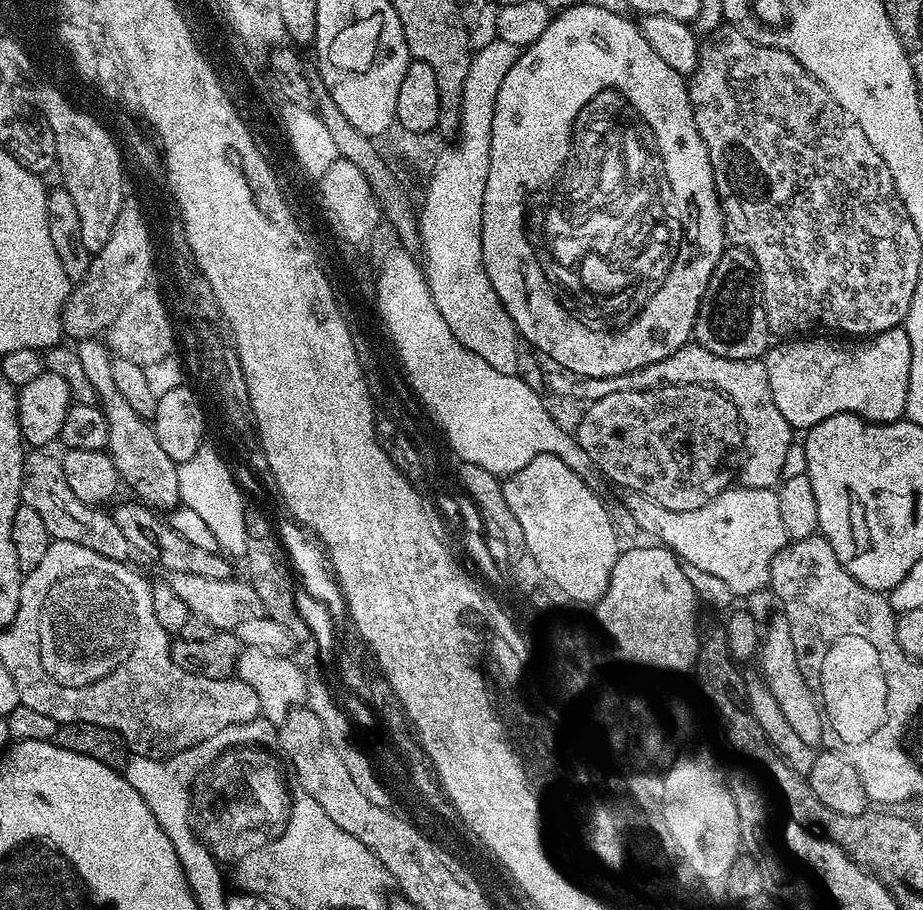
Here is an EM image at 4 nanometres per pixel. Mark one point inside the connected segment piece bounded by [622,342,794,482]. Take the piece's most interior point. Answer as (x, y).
(767, 436)

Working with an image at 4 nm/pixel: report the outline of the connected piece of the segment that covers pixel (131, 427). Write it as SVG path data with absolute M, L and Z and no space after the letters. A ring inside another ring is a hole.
M99 337L84 339L75 347L78 358L81 359L82 370L89 376L93 393L96 395L99 407L107 422L107 452L112 457L121 481L137 493L134 493L143 503L155 506L160 510L170 510L179 505L177 470L179 465L166 454L166 450L158 446L147 419L140 417L130 407L124 394L121 394L112 375L113 357L107 343Z

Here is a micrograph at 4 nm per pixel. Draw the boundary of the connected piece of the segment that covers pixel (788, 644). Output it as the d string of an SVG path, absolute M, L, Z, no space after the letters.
M783 610L777 611L776 616L768 620L768 628L763 629L762 643L758 653L758 661L764 670L763 679L775 695L780 709L786 714L786 720L794 726L796 733L807 744L815 745L816 740L826 736L826 717L822 705L814 691L813 685L802 674L798 666L798 654L794 650L794 634L790 630L790 618L786 618Z

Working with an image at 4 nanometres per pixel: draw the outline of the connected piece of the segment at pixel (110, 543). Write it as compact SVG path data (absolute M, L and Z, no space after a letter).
M32 450L25 455L20 498L23 504L32 507L42 517L52 540L78 542L78 546L86 546L102 554L102 558L127 561L128 555L133 555L134 549L130 542L126 542L122 530L118 530L118 522L114 522L107 511L103 512L103 507L82 502L82 498L74 495L59 459L55 455L52 457L48 450Z

